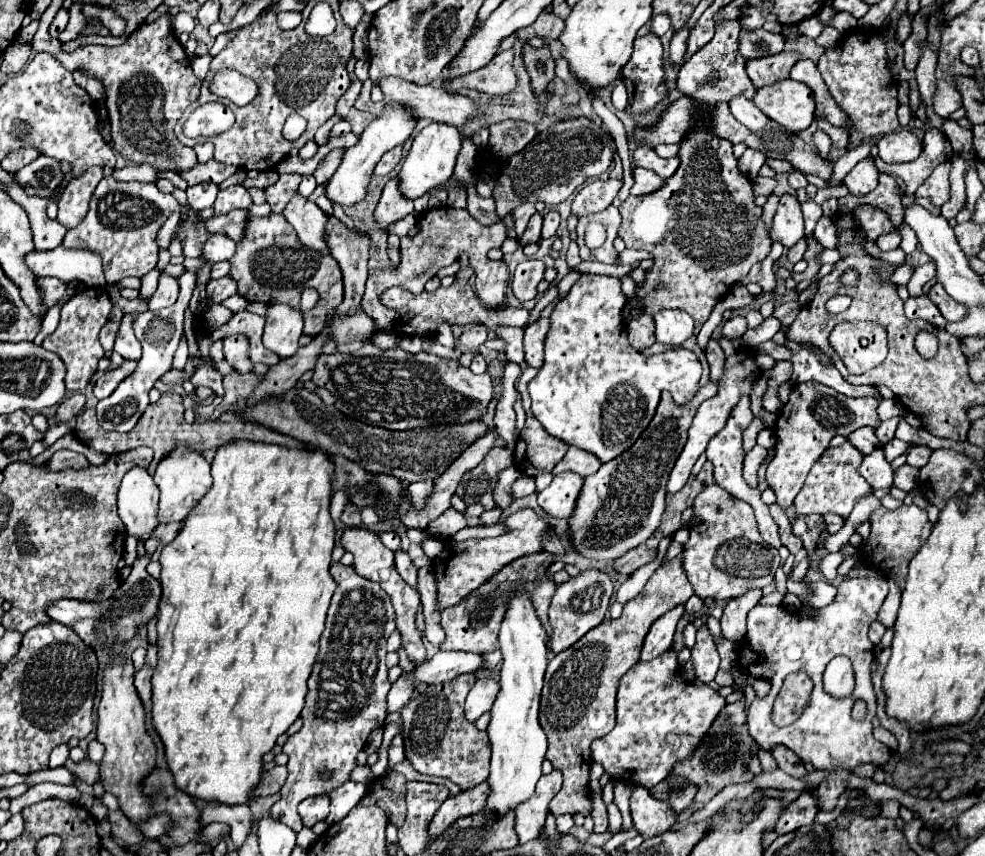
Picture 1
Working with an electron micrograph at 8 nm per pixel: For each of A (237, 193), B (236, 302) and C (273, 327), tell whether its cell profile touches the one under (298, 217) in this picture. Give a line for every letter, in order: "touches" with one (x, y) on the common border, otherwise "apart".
A: apart
B: apart
C: apart

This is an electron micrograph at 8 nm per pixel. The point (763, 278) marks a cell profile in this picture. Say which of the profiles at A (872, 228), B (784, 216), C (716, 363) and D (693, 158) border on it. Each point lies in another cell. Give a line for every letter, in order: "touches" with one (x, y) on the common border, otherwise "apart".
A: apart
B: touches (778, 242)
C: apart
D: touches (761, 260)

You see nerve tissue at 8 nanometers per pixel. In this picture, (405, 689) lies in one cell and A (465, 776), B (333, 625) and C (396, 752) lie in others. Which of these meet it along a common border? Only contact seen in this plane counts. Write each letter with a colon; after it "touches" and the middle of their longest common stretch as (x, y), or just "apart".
A: touches (408, 701)
B: touches (386, 698)
C: apart

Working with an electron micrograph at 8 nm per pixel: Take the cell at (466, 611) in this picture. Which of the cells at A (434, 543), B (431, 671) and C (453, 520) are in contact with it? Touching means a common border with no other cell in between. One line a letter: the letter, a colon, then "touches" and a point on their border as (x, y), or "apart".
A: apart
B: touches (461, 650)
C: apart

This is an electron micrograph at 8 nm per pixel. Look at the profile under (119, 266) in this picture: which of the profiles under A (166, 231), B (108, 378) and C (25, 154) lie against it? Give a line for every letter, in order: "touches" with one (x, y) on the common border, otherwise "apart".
A: touches (161, 226)
B: apart
C: apart

